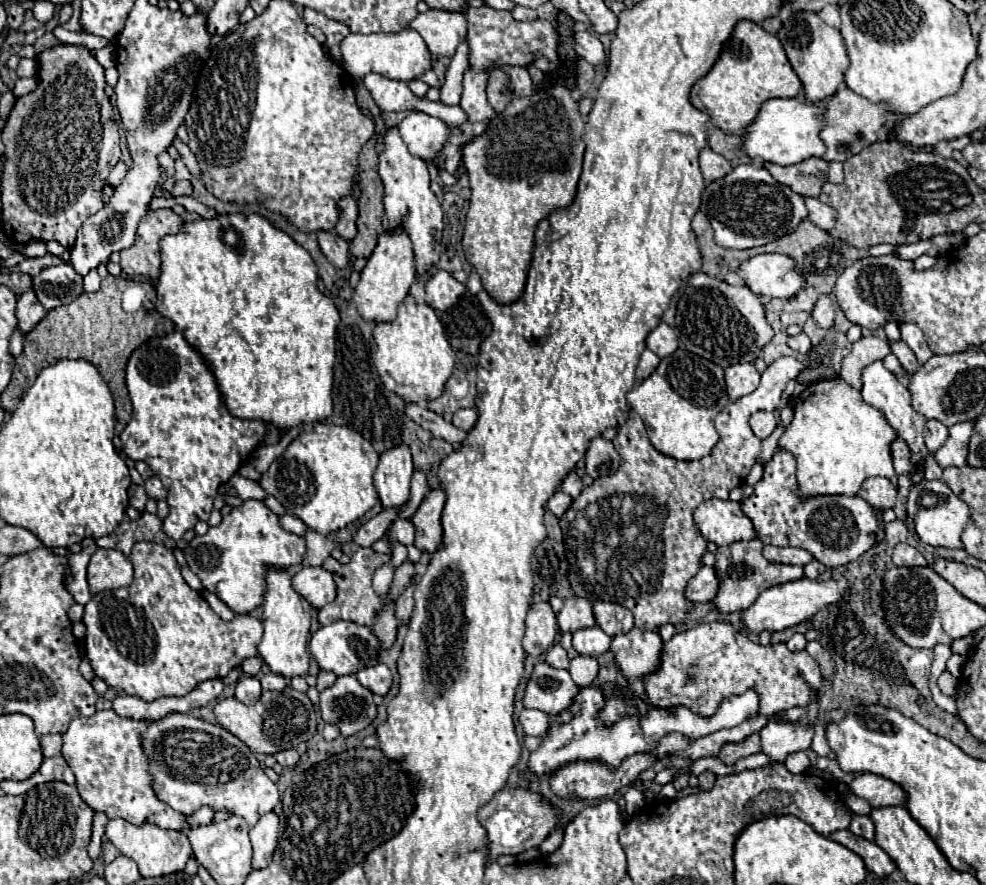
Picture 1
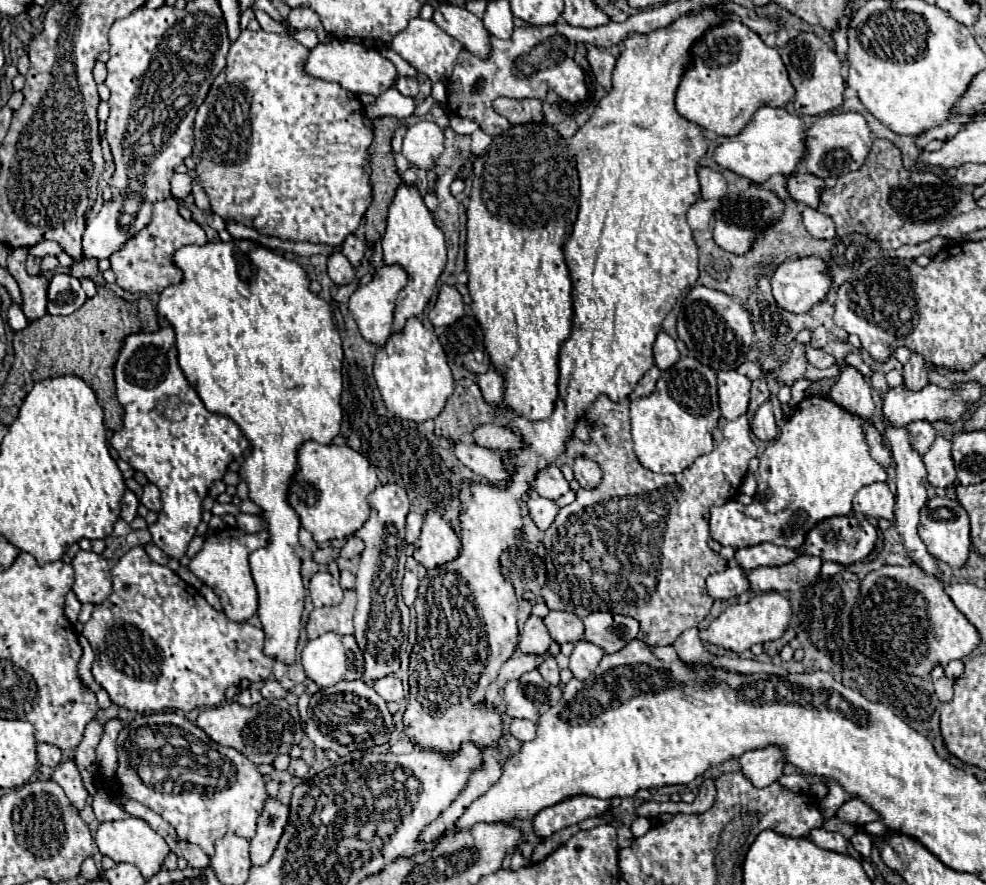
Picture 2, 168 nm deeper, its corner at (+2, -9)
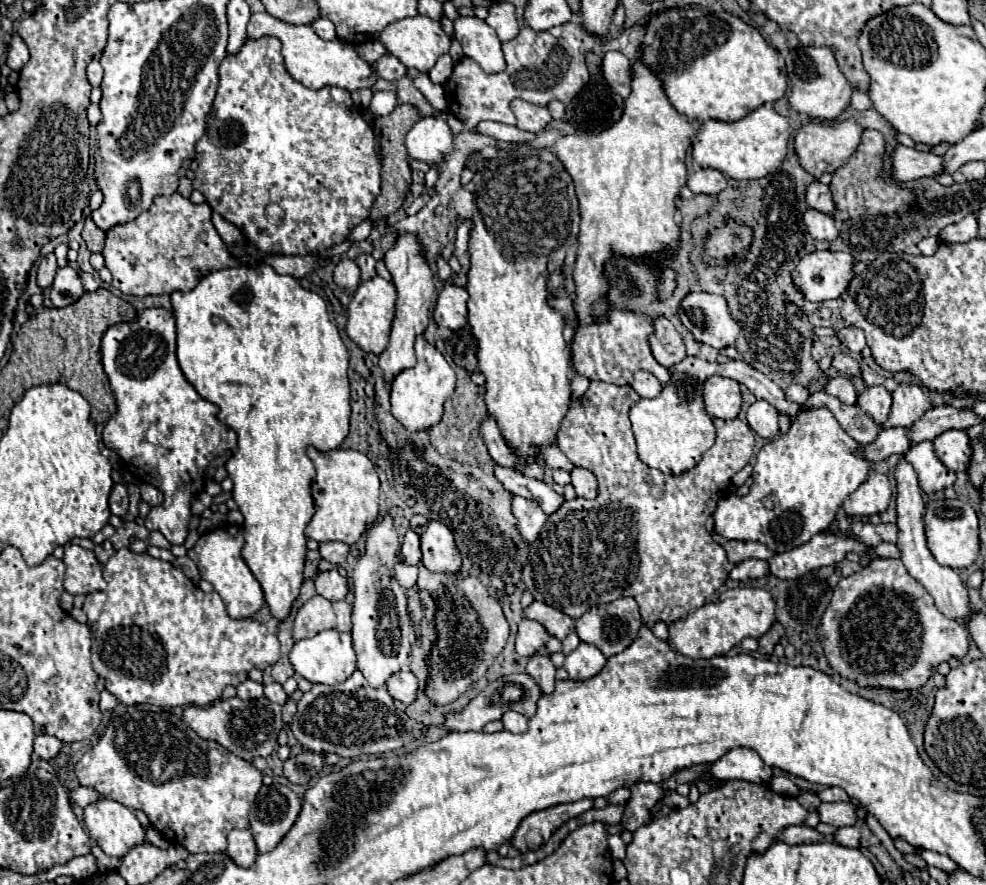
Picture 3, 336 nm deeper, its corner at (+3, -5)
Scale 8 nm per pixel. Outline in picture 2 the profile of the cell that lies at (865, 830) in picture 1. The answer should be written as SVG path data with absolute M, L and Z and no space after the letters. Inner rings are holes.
M857 832L857 834L851 838L851 844L853 844L853 848L855 848L861 856L871 856L871 836L869 836L869 834Z

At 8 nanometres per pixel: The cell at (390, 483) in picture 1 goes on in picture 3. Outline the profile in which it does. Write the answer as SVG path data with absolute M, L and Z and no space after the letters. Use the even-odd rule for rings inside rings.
M386 514L382 520L376 520L368 524L368 536L366 536L366 552L364 556L358 558L354 566L354 604L352 604L352 644L354 652L358 656L358 670L364 674L370 686L380 688L386 684L386 680L402 668L402 662L408 660L410 654L410 644L414 640L414 630L412 622L408 616L408 600L406 600L406 588L394 580L394 566L398 562L398 552L400 552L400 540L398 532L394 528L394 518Z

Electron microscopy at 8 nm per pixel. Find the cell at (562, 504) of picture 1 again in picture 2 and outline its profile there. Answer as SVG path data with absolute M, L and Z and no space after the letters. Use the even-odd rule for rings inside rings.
M533 494L527 500L527 508L529 508L529 516L533 518L533 522L537 524L537 528L541 532L545 532L553 524L553 518L555 518L555 514L559 510L559 506L553 500L533 496Z

